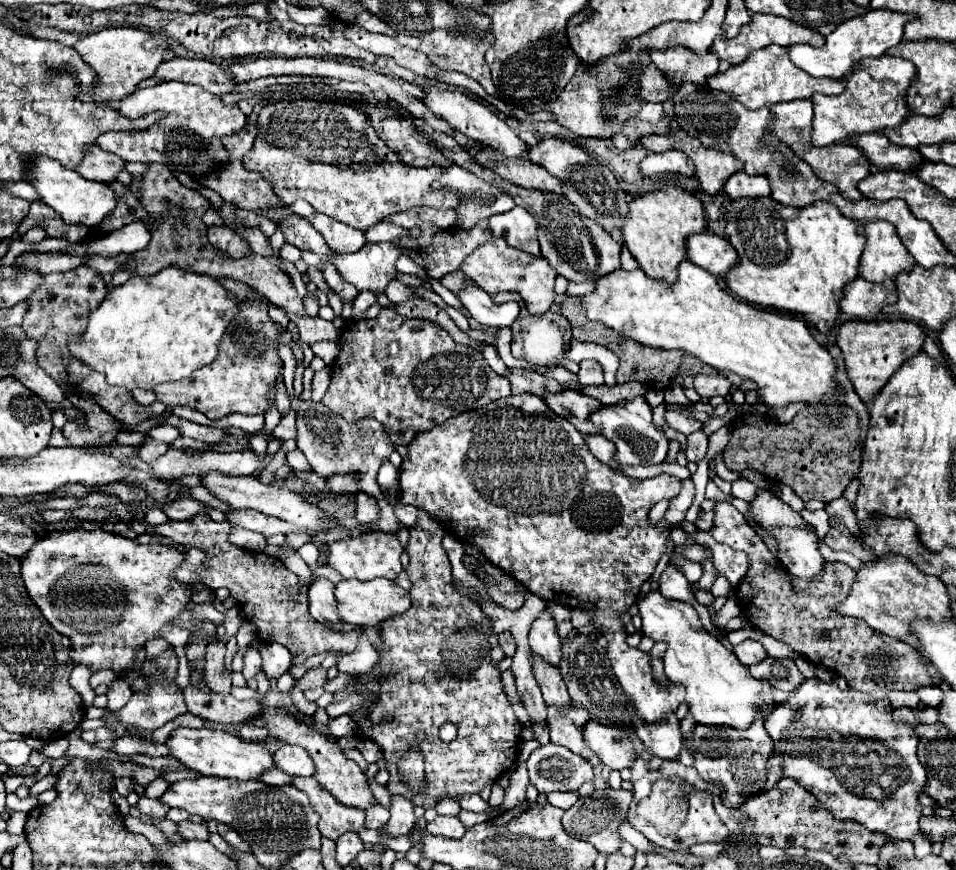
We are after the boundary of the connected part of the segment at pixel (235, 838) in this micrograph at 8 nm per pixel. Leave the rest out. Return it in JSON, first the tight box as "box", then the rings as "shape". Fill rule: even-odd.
{"box":[217,824,251,852],"shape":[[[219,824],[217,830],[219,830],[221,838],[223,838],[227,844],[233,844],[237,850],[243,850],[243,852],[249,852],[249,850],[251,850],[251,848],[249,848],[249,842],[241,840],[241,836],[239,836],[237,832],[233,832],[233,828],[229,828],[227,824]]]}

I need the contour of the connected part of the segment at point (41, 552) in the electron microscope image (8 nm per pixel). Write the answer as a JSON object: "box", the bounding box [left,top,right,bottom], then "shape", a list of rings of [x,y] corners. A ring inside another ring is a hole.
{"box":[21,528,191,674],"shape":[[[77,528],[51,532],[43,540],[37,540],[21,560],[21,576],[29,598],[37,604],[47,622],[71,640],[69,656],[75,664],[85,664],[93,672],[111,668],[123,674],[133,666],[135,652],[143,648],[147,640],[157,638],[159,630],[191,600],[191,586],[173,578],[175,566],[185,558],[185,552],[159,544],[137,544],[103,528]]]}

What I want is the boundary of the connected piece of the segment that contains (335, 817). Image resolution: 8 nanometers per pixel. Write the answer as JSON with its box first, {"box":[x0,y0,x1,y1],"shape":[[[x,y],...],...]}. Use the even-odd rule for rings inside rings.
{"box":[291,778,365,840],"shape":[[[295,778],[291,782],[295,788],[301,788],[309,796],[311,806],[319,814],[319,832],[331,840],[337,840],[341,834],[349,830],[365,828],[365,812],[359,808],[343,806],[337,802],[315,778]]]}

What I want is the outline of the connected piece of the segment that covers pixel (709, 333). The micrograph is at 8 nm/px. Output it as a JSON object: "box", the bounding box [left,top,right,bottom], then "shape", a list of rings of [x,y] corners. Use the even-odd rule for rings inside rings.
{"box":[581,260,843,426],"shape":[[[689,260],[679,264],[679,278],[669,284],[665,280],[653,280],[645,276],[641,268],[637,270],[617,270],[609,276],[603,276],[595,282],[591,294],[581,296],[583,310],[589,320],[603,322],[607,328],[613,328],[619,336],[637,340],[639,344],[663,350],[683,350],[689,356],[699,358],[711,368],[735,372],[741,378],[747,378],[757,384],[757,394],[771,408],[785,408],[793,402],[805,402],[823,406],[827,416],[833,420],[833,426],[841,422],[841,402],[837,400],[843,394],[843,386],[837,380],[837,362],[825,346],[815,342],[807,324],[795,316],[783,316],[777,312],[767,312],[757,306],[735,300],[729,292],[719,288],[713,274],[695,266]]]}

